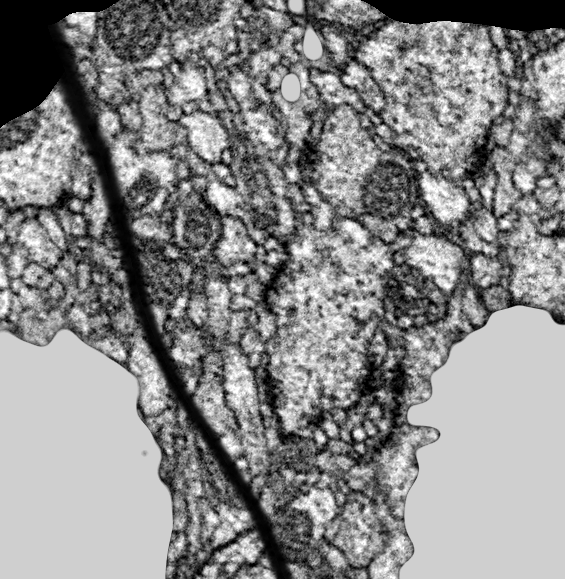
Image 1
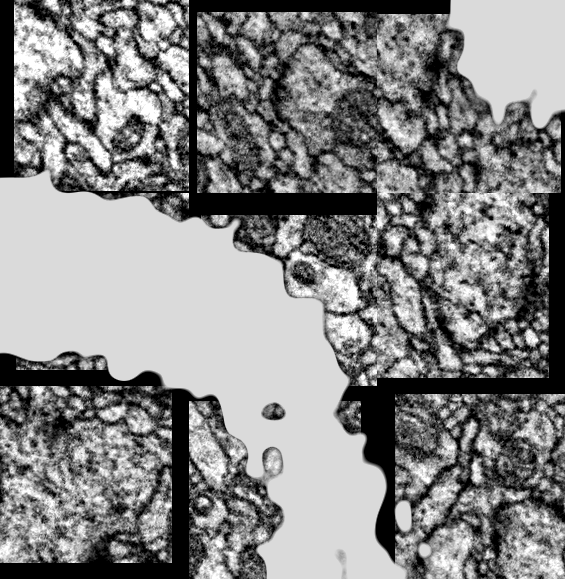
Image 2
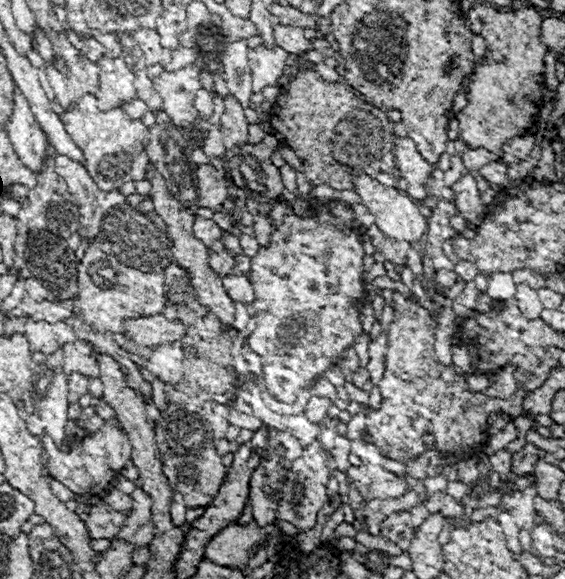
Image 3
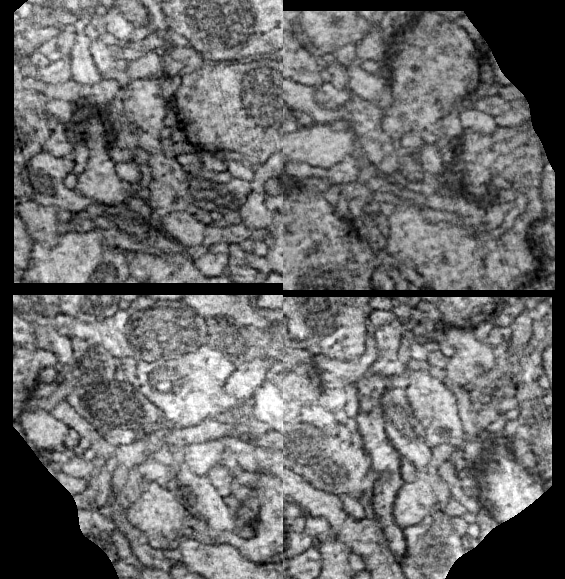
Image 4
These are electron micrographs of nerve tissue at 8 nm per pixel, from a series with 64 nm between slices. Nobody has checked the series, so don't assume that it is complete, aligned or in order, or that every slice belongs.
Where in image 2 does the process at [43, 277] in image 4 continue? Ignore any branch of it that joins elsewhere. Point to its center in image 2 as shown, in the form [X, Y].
[128, 122]

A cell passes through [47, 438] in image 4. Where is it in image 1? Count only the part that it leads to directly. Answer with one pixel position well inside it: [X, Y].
[43, 251]

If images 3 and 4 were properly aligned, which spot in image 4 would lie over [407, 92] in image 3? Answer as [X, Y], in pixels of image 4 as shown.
[272, 29]

